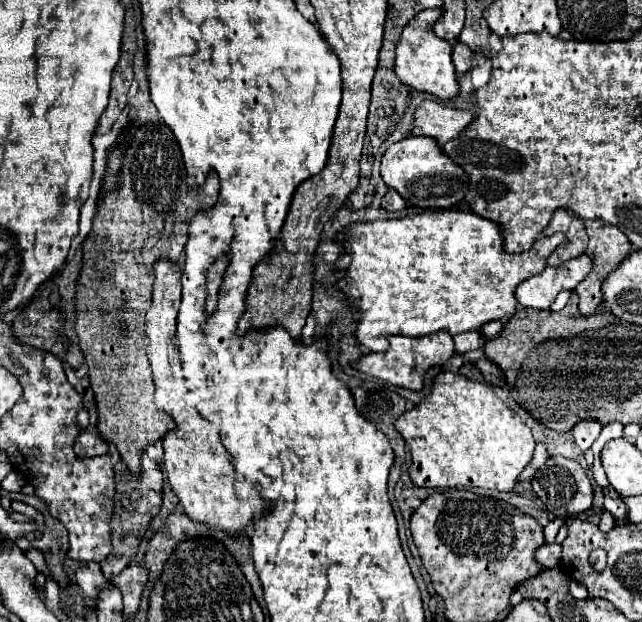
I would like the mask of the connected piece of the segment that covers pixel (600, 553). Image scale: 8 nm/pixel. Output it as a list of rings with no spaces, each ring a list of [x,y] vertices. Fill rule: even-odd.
[[[595,549],[589,556],[589,563],[598,572],[604,570],[607,565],[607,555],[603,549]]]

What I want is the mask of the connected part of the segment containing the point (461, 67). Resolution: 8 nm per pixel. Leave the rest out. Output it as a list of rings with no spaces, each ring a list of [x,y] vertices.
[[[457,42],[453,46],[453,64],[455,64],[455,70],[457,70],[459,76],[465,74],[467,70],[471,70],[473,58],[475,58],[475,54],[473,54],[473,50],[469,46],[465,46],[461,42]]]

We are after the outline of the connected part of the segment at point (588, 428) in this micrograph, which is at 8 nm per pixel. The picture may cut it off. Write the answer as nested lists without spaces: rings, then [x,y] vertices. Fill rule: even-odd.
[[[587,420],[587,422],[579,424],[579,426],[575,426],[573,436],[575,436],[577,446],[579,446],[581,450],[587,450],[587,448],[591,448],[591,444],[597,440],[599,432],[601,432],[599,424],[597,424],[597,422],[589,422],[589,420]]]

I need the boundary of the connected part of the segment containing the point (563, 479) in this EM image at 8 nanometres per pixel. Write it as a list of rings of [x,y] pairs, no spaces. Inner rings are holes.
[[[551,456],[541,470],[537,470],[537,474],[531,480],[533,492],[543,500],[545,508],[549,512],[553,512],[559,518],[567,518],[571,514],[581,514],[593,508],[593,484],[587,476],[587,472],[581,468],[579,462],[563,458],[563,456]]]

